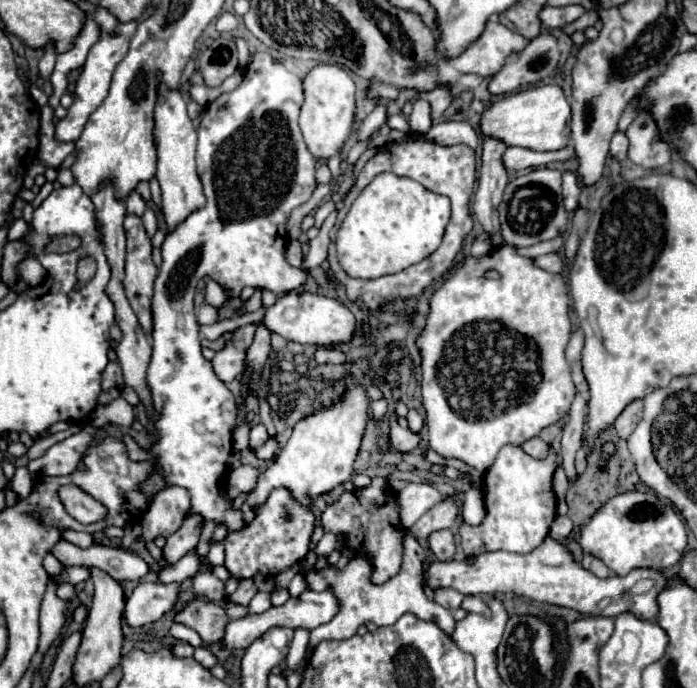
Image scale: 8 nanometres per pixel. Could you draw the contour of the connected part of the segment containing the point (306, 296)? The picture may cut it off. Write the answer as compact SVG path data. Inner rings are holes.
M307 290L285 292L285 296L279 296L277 302L265 310L263 324L271 332L283 336L285 340L295 340L301 344L321 344L321 346L337 346L341 342L347 342L353 338L353 332L357 328L355 316L341 302Z

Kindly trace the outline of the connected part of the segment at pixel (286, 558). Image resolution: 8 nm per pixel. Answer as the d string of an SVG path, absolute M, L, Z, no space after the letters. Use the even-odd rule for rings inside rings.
M287 488L273 490L249 526L227 534L225 568L233 574L233 578L225 582L227 594L231 594L237 588L237 582L241 578L251 578L259 570L263 574L275 574L283 568L289 568L297 560L301 560L309 552L313 520L315 520L315 514L309 508L299 506L291 498Z

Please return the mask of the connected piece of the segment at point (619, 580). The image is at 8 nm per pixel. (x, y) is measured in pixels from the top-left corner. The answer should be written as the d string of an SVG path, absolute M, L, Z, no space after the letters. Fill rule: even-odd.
M545 538L545 542L535 548L531 554L513 554L513 552L487 552L487 554L479 554L473 558L473 562L467 560L449 560L449 562L429 562L427 570L423 572L423 586L437 590L437 588L453 588L461 594L505 594L505 592L513 592L531 600L539 600L539 602L547 602L547 604L557 604L557 606L565 606L565 608L573 608L577 612L583 614L591 614L591 616L617 616L621 612L633 612L637 618L645 618L645 620L655 620L657 616L657 594L663 590L665 586L665 576L657 570L647 570L647 568L639 568L639 570L631 570L627 576L609 576L605 580L593 576L591 572L583 570L579 564L573 562L569 550L555 542L553 538ZM639 580L653 580L653 586L645 592L645 594L625 594L627 590L631 590ZM603 598L609 598L611 602L603 608L601 602Z

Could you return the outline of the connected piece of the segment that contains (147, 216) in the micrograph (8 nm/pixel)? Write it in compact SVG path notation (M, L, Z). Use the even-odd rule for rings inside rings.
M147 207L142 216L142 220L145 230L147 230L147 234L149 234L149 237L152 238L158 228L156 212L150 207Z

